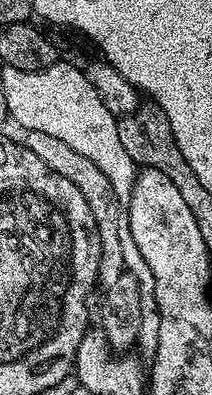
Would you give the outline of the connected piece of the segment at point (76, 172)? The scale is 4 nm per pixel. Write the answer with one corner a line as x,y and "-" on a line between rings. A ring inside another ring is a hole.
24,131
23,144
28,150
35,152
35,156
39,156
39,160
43,160
43,164
47,164
51,172
59,172
59,176
71,180
71,184
75,184
75,188
83,192
83,200
87,200
87,208
91,208
93,229
97,233
95,242
98,246
98,279
105,286
114,283
124,273
127,255
123,252
123,240
119,234
119,228
123,225
123,206
122,203
121,206
117,203
120,202
119,195
115,188
111,188
111,180
107,180
107,176
103,176
103,172
91,160
87,160
87,156
75,152
75,148
63,144
63,140
47,132

